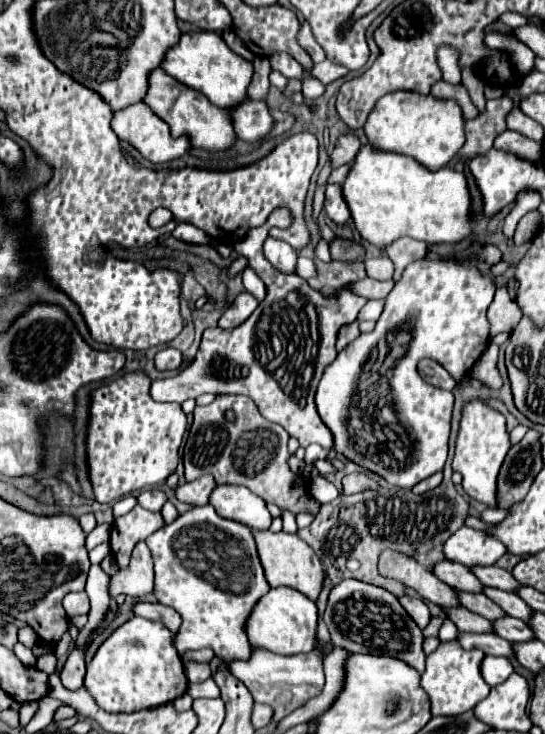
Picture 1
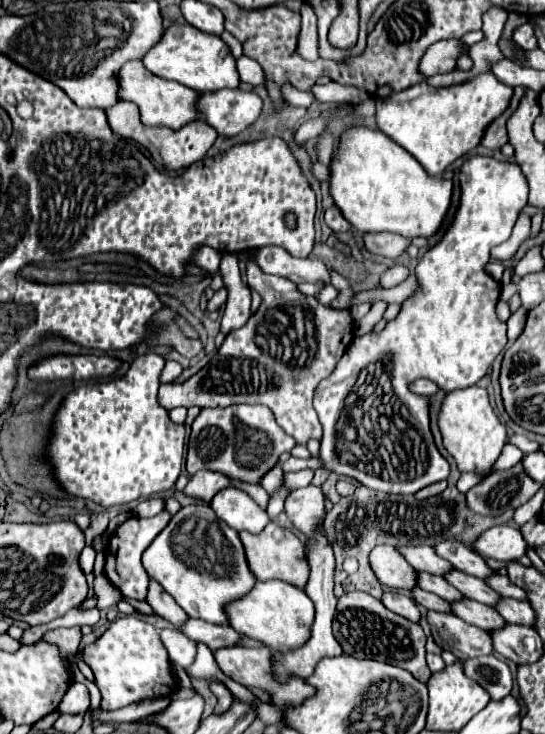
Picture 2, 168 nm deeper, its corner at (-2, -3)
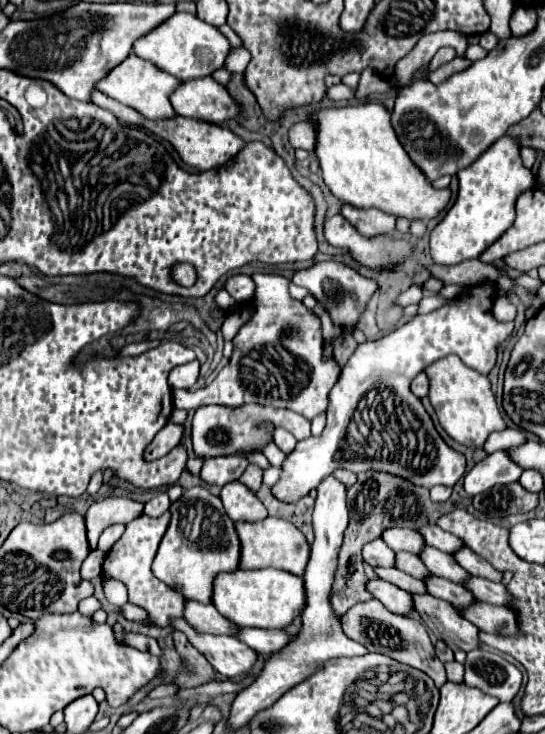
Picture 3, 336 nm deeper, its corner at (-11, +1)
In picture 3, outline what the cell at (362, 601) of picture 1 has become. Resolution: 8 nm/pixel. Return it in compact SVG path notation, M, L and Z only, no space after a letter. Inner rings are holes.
M370 599L370 601L360 601L356 603L352 609L348 609L346 617L342 619L342 629L344 633L362 643L368 651L372 653L382 653L388 655L404 665L410 665L414 669L424 671L428 677L434 679L436 687L442 687L446 683L446 673L444 673L444 665L442 661L436 657L434 653L434 645L424 629L424 625L416 619L410 617L402 617L402 615L394 615L390 613L378 599Z

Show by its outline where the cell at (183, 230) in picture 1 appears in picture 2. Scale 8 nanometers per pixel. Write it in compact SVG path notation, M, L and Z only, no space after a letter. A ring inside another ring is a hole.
M201 247L193 255L193 263L199 269L205 269L209 273L215 273L219 269L219 263L221 263L221 253L215 251L215 249L211 249L211 247Z

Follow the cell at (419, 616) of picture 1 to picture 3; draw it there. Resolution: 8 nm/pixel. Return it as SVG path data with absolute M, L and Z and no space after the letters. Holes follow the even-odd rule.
M372 579L368 581L368 591L380 599L392 613L396 615L408 615L412 609L412 595L402 591L400 587L388 583L388 581L382 581L382 579Z

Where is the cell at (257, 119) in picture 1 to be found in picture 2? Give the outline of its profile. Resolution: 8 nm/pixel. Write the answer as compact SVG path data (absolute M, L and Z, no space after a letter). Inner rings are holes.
M223 89L217 93L199 93L197 111L215 127L219 135L233 137L245 131L261 113L261 99L255 93L239 89Z

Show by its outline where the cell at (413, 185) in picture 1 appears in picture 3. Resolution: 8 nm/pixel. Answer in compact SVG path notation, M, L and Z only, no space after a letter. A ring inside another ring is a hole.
M362 103L342 109L322 109L314 113L314 121L318 125L316 155L322 179L336 199L356 205L356 209L374 207L408 221L436 219L448 205L452 195L450 187L432 187L422 169L418 169L400 145L390 125L390 113L382 105Z

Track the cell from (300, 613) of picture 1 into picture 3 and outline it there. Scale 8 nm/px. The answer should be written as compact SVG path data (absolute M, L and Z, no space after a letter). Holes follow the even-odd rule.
M256 569L256 571L234 571L220 573L214 581L214 607L238 627L260 627L260 629L286 629L304 609L304 581L292 573L280 569Z

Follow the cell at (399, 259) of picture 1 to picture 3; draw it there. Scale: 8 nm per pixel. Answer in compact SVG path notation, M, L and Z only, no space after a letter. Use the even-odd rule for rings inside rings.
M342 205L340 213L358 229L362 237L378 237L396 229L396 217L378 209L356 209L352 205Z

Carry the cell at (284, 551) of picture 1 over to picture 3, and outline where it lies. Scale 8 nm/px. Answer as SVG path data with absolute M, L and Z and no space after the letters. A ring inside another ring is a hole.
M266 517L264 521L258 523L236 523L236 531L240 537L242 545L242 555L240 555L240 569L282 569L292 575L304 575L304 569L310 559L310 545L306 537L286 519L276 519L276 517Z

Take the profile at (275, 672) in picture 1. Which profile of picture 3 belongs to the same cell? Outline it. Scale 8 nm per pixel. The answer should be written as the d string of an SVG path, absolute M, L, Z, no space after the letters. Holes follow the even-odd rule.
M184 619L172 621L172 627L184 631L192 645L210 661L210 665L228 679L248 675L250 667L254 667L254 663L258 661L258 653L248 645L240 643L236 637L200 635Z

